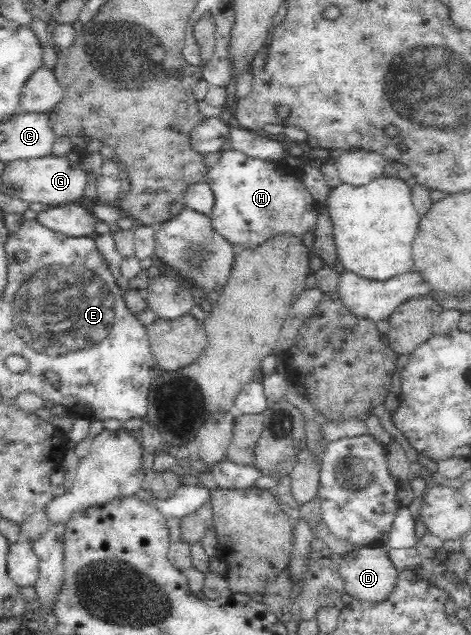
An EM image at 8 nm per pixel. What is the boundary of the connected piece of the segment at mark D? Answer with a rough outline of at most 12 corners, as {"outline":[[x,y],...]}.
{"outline":[[382,545],[354,547],[339,575],[352,599],[380,603],[398,572]]}

